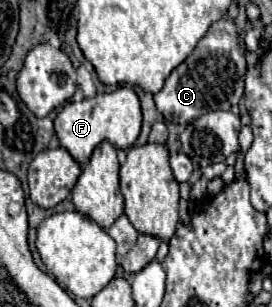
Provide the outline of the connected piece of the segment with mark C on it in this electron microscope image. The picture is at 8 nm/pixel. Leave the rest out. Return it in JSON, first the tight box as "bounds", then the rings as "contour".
{"bounds":[153,18,245,124],"contour":[[[223,18],[209,28],[207,36],[201,38],[193,54],[177,70],[171,72],[171,76],[165,80],[163,90],[157,92],[153,98],[157,110],[165,116],[167,122],[189,124],[193,118],[199,118],[205,112],[231,110],[231,106],[241,100],[243,88],[245,88],[245,54],[237,40],[235,22]]]}

